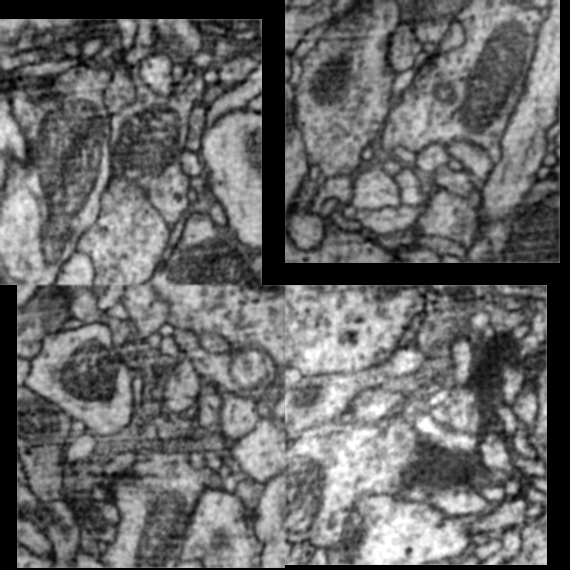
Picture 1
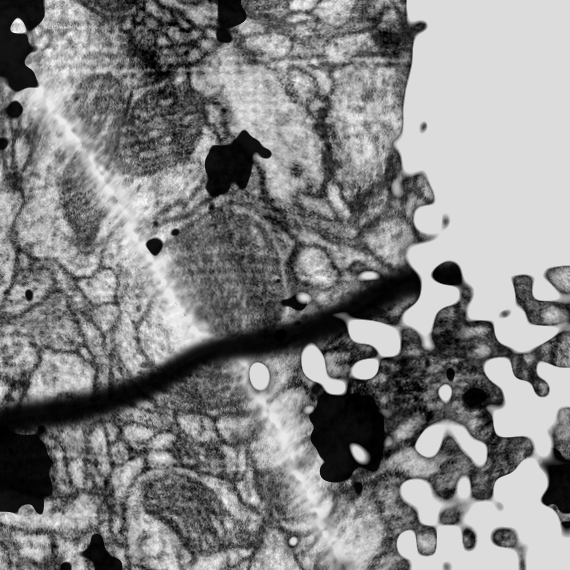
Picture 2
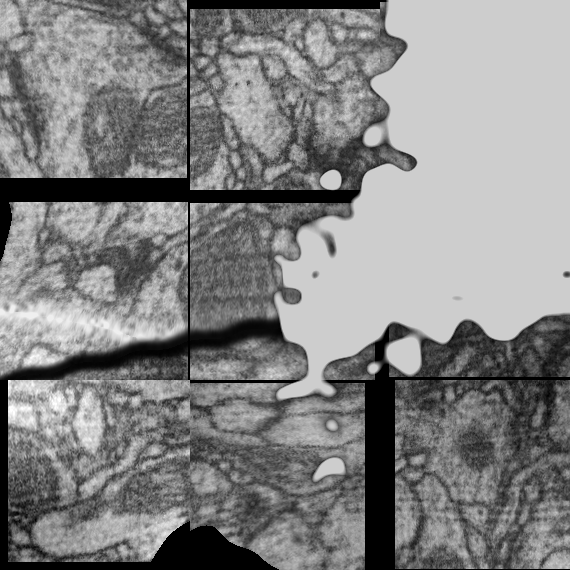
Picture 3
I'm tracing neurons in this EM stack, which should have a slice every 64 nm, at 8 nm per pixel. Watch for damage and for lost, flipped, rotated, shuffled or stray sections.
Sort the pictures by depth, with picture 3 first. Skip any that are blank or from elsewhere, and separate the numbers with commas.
3, 2, 1

